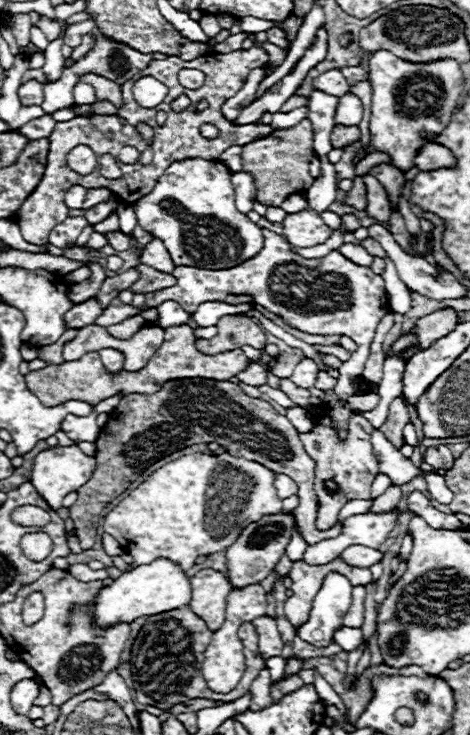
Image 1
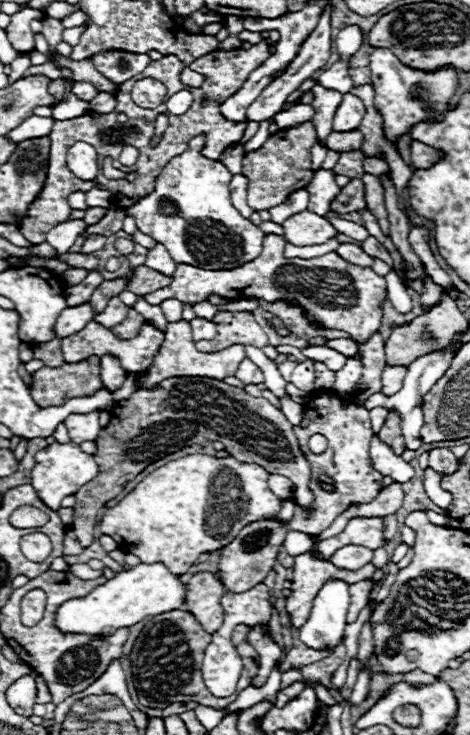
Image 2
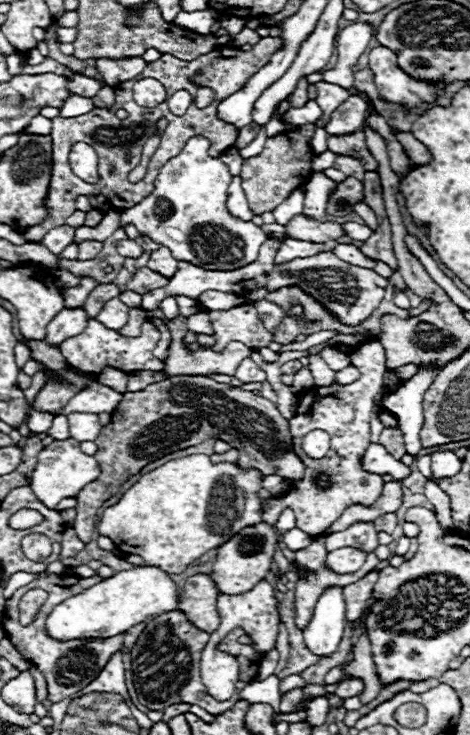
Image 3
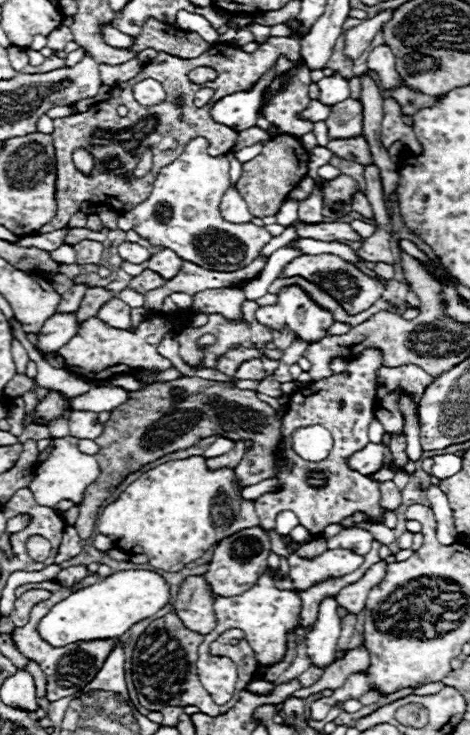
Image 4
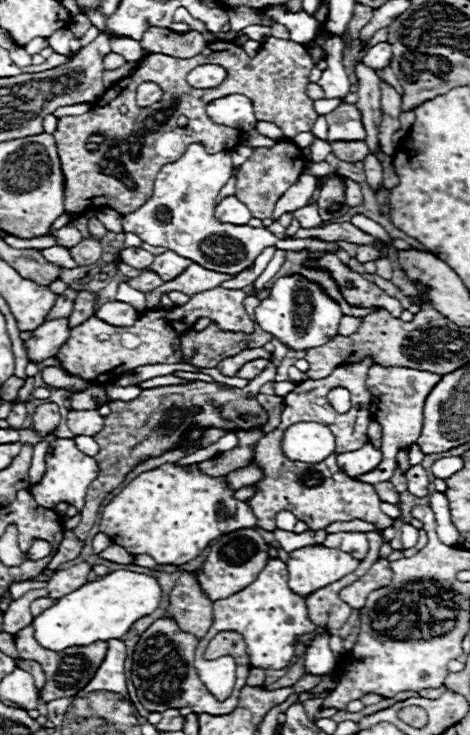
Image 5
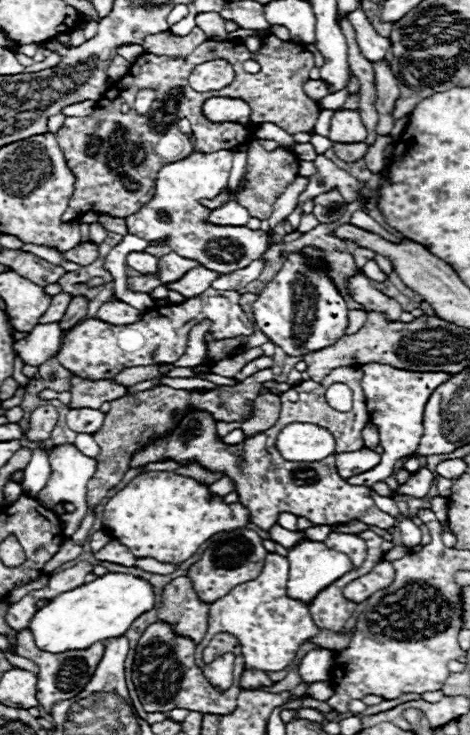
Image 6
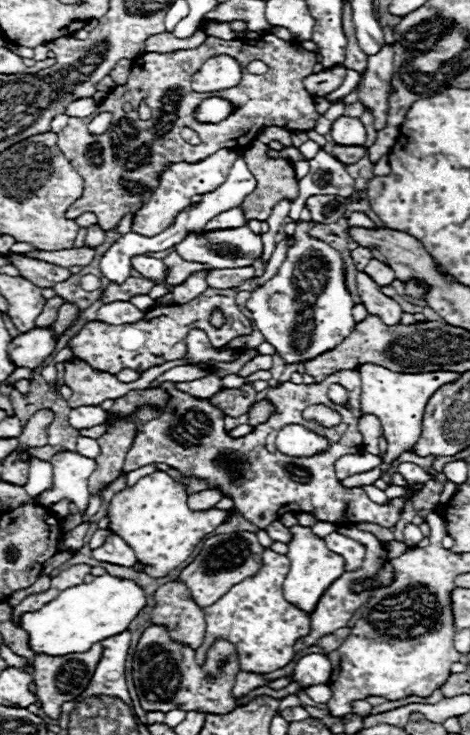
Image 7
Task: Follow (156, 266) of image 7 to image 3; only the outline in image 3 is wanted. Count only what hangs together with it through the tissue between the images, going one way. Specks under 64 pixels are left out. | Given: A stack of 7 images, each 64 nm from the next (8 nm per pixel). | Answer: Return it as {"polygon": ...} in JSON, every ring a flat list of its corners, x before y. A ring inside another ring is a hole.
{"polygon":[[122,240,118,242,118,254,124,258,140,258,144,250,134,240]]}

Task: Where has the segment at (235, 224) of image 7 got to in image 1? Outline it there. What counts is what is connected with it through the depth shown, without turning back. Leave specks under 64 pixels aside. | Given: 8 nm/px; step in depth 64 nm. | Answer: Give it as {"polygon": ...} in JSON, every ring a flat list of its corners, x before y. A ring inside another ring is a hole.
{"polygon":[[236,172,232,174,232,186,234,186,234,198,236,198,236,208,244,214,252,210,252,194,254,194,254,182,250,174]]}

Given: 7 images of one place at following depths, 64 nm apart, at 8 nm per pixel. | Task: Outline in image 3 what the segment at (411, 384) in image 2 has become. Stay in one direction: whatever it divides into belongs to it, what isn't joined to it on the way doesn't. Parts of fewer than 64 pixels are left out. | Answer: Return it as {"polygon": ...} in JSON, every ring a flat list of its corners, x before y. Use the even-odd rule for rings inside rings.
{"polygon":[[420,366,420,372,412,380,404,382,396,392,388,396,384,394,376,396,378,406,384,406,398,416,400,430,404,434,406,452,410,456,418,456,418,452,422,450,422,444,420,444,420,430,424,424,422,396,428,390,428,386,434,382,438,372,440,370,428,370]]}

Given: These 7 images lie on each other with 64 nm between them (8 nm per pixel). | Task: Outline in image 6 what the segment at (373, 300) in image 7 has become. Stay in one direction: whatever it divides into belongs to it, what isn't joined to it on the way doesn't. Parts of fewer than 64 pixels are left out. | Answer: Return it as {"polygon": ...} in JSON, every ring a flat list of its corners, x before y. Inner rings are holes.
{"polygon":[[358,272,356,276,352,276,348,280,348,290,354,296,354,300,364,306,366,312,380,312,380,314,384,314,384,318,388,318,392,322,398,322,404,312,396,300,392,300,386,294,382,294,380,290,376,290,362,272]]}

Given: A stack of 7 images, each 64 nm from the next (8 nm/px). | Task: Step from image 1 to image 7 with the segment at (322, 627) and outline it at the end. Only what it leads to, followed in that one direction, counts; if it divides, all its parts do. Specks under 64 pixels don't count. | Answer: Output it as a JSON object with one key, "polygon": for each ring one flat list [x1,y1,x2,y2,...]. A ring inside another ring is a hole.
{"polygon":[[308,654,296,662,294,680,298,682,300,688,328,684,330,672,332,672,330,660,324,654]]}

